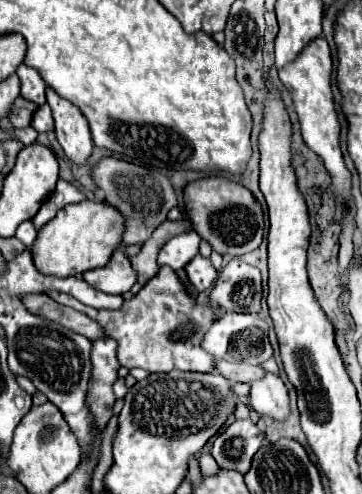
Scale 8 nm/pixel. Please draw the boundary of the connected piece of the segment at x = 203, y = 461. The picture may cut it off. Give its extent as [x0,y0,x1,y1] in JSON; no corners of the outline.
[199,453,219,477]

